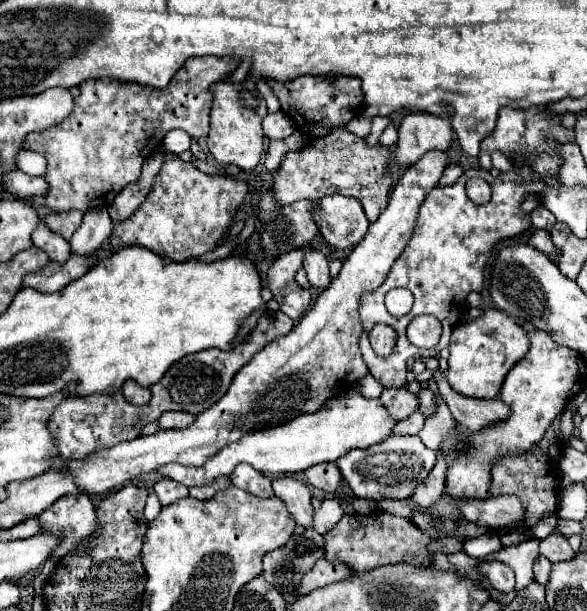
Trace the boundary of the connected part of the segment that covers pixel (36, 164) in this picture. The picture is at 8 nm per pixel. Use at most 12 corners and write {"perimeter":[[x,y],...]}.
{"perimeter":[[19,150],[16,164],[30,176],[44,176],[46,158],[29,150]]}

